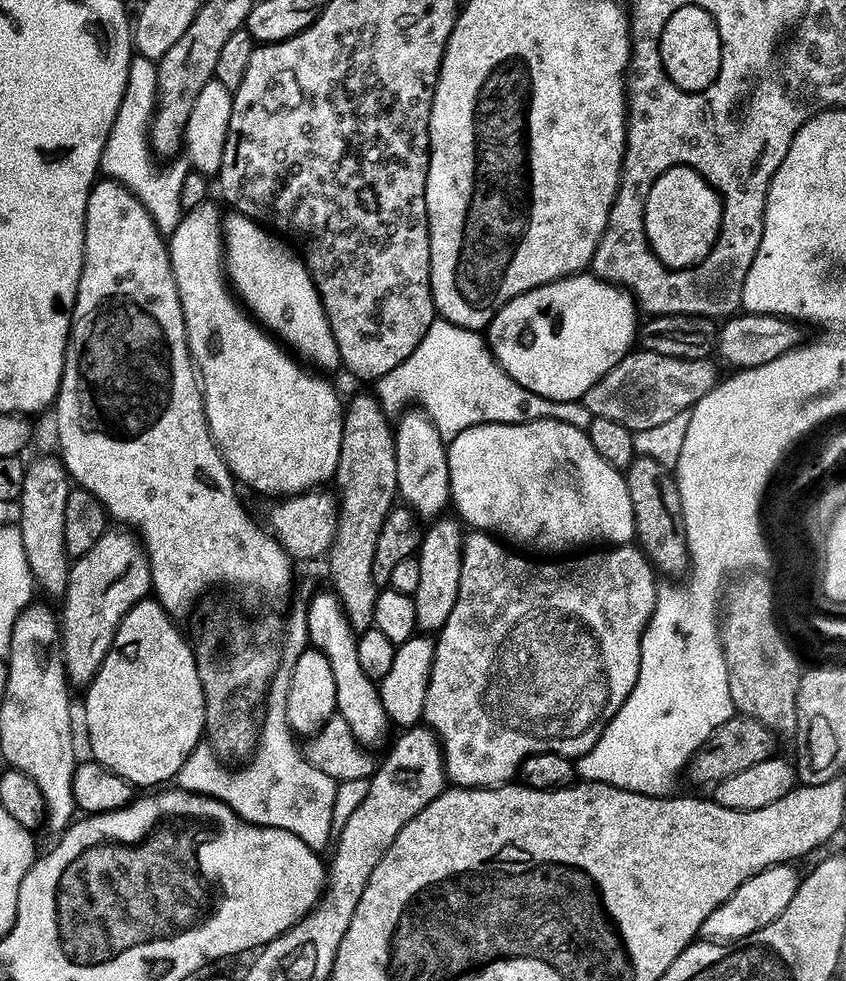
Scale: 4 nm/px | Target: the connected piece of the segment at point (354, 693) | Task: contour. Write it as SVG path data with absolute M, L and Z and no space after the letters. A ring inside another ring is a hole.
M331 590L317 591L309 604L309 638L311 647L326 654L326 662L330 662L330 670L334 670L334 686L336 687L336 712L346 718L346 726L354 730L354 738L365 746L380 744L390 729L390 721L380 701L380 690L377 681L366 678L362 674L362 666L358 663L356 649L357 633L352 631L350 622L340 605L339 598Z

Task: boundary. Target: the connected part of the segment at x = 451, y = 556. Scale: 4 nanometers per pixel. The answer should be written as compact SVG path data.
M436 518L427 525L423 540L420 541L416 561L419 567L418 590L413 594L414 618L421 633L436 634L443 628L454 602L458 602L458 582L462 578L462 549L465 533L460 532L459 519Z

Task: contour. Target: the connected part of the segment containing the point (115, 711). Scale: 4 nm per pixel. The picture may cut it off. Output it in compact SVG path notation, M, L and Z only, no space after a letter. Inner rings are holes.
M156 599L139 600L122 618L114 642L106 658L102 658L102 666L98 666L94 678L86 686L88 693L84 696L91 759L140 790L167 785L205 735L204 691L198 678L196 653L172 620L175 619Z

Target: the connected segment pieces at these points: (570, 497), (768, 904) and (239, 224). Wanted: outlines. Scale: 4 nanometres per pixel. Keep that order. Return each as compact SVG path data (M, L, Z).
M531 420L525 424L476 424L473 428L462 430L448 445L448 469L450 470L450 497L451 507L456 507L455 515L465 525L473 529L489 534L495 534L501 541L512 546L519 546L521 549L533 548L536 552L564 552L567 548L576 548L579 544L584 546L596 546L601 540L604 546L619 546L632 544L636 535L634 526L634 506L630 506L630 490L626 490L624 472L619 468L610 466L598 450L590 442L587 431L582 428L575 428L566 422L557 420Z
M791 863L776 864L742 882L742 886L738 886L738 890L734 890L734 894L730 894L730 898L726 898L726 902L722 902L722 906L718 906L718 910L714 910L710 918L706 918L706 922L702 922L700 936L717 942L741 940L744 936L754 934L762 926L774 922L774 918L778 918L778 914L782 914L782 910L790 906L790 898L794 898L801 882L801 877L796 876L792 868L795 867Z
M229 211L222 220L226 279L256 323L287 345L301 361L309 360L313 364L309 365L316 370L339 369L338 346L308 266L295 247L287 248L279 239L283 240L265 225L243 216L241 212Z

